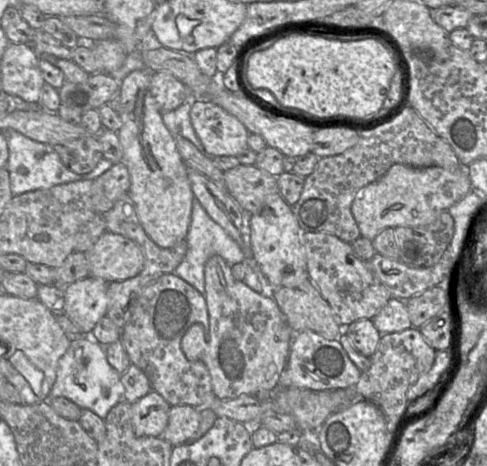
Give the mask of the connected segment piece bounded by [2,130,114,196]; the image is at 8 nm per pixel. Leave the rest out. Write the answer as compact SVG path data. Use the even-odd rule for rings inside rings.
M6 130L2 133L4 133L8 144L9 157L6 168L9 172L10 188L13 196L35 190L50 189L59 184L79 180L93 181L114 165L111 161L102 158L91 172L76 174L63 165L58 153L50 149L50 146L34 141L15 130ZM21 166L26 168L26 174L18 172L18 168Z

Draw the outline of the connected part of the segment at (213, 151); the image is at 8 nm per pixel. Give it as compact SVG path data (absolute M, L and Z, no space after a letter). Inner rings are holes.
M192 99L190 119L209 157L238 157L249 149L249 132L233 115L210 100Z

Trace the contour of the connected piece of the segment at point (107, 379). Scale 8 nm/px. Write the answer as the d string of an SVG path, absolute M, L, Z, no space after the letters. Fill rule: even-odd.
M84 334L84 337L72 340L60 358L49 399L68 398L80 408L89 409L105 420L109 411L124 397L120 376L121 374L108 363L105 347L94 341L91 334Z

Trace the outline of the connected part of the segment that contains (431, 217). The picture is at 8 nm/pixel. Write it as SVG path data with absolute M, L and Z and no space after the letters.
M395 164L357 192L351 212L360 236L372 241L385 228L418 227L432 223L471 190L467 167L462 165L455 170L447 170L439 166L413 167Z

